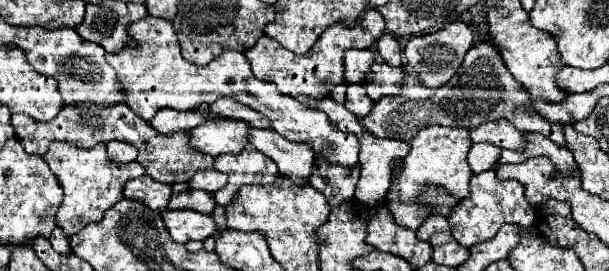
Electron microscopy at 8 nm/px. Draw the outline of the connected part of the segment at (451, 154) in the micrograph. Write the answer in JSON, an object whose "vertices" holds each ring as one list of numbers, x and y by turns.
{"vertices":[[429,126,421,130,409,144,411,144,411,152,405,158,403,172,393,176,393,184,389,188,385,202,387,202,387,208,393,212,393,218,397,220,397,224,415,230,431,214,429,210,423,210,415,204,415,198,421,192,423,184,441,184,457,200,463,200,465,196,469,196,469,180,473,172,467,164,467,152,471,148,471,142,469,142,469,130,465,128]]}

